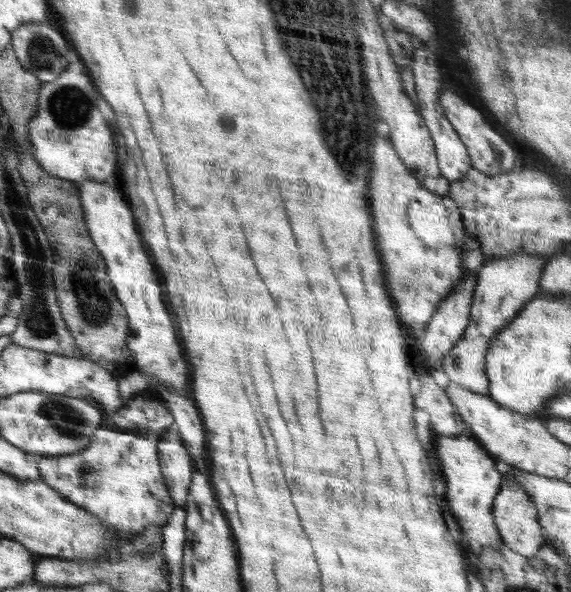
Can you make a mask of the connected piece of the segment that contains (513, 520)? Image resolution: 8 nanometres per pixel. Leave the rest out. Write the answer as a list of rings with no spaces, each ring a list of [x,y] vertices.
[[[512,473],[503,474],[503,483],[499,493],[495,497],[492,507],[492,514],[495,525],[497,526],[500,539],[505,546],[523,555],[527,558],[533,558],[533,555],[539,551],[545,543],[543,531],[538,522],[538,511],[532,499],[525,493],[520,483],[514,479]]]

